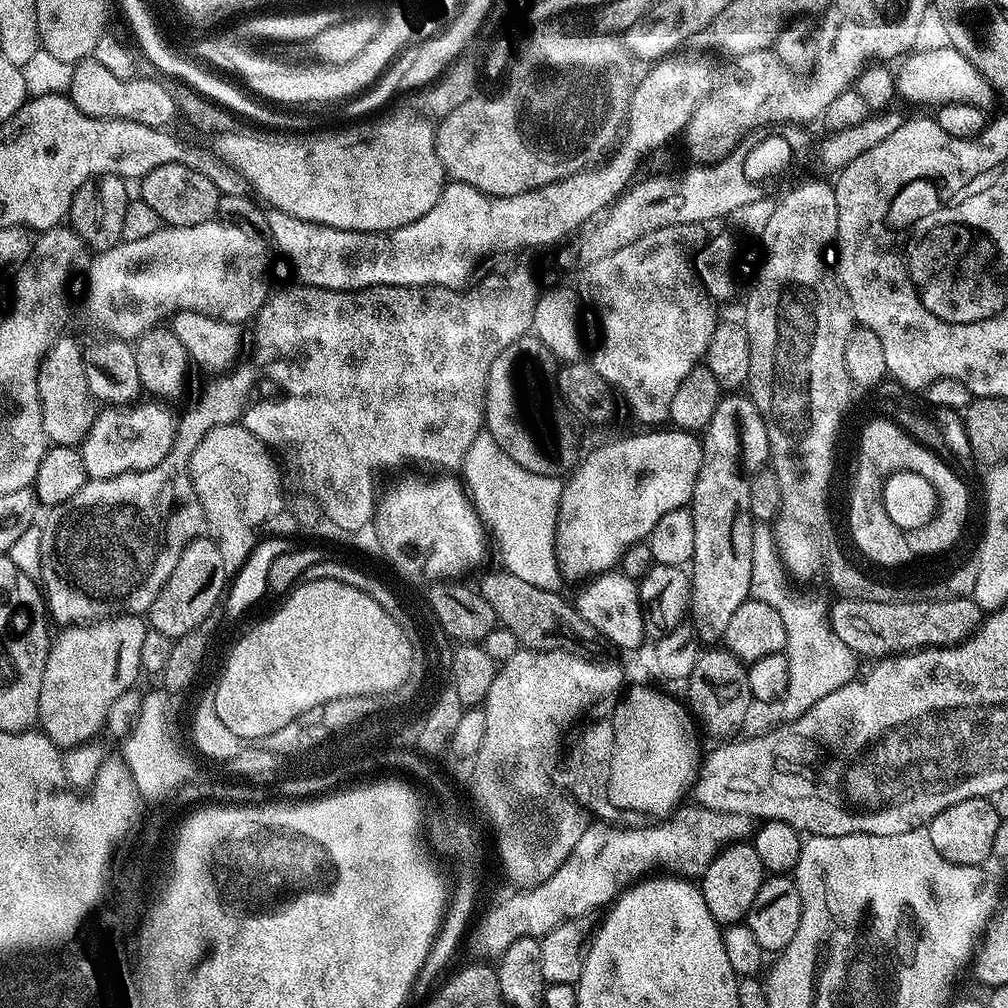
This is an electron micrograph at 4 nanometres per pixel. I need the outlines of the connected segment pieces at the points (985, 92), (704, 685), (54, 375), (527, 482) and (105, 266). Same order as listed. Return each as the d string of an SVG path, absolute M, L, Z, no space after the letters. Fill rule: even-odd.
M940 48L909 54L899 63L895 73L895 93L908 102L939 108L944 104L972 105L989 111L996 95L982 74L978 74L968 58L954 48Z
M708 646L701 651L698 666L694 666L694 674L688 676L686 687L686 700L695 719L702 725L703 731L712 736L735 737L739 733L736 731L747 722L748 711L754 707L746 664L724 646Z
M61 335L57 339L40 366L40 401L44 407L44 425L49 441L61 448L79 446L92 429L98 411L98 401L86 378L82 344L68 335Z
M479 447L468 451L462 472L472 476L470 495L495 547L496 544L500 547L500 560L504 563L501 565L510 574L522 578L522 582L538 586L538 590L560 592L562 573L556 560L556 523L560 518L565 481L559 475L543 476L510 466L507 451L496 452L489 460L480 460L480 451Z
M219 218L198 226L161 226L147 238L138 238L138 242L125 240L93 257L86 273L88 297L84 304L88 307L88 316L98 327L105 328L108 336L129 342L139 340L177 312L201 312L243 325L244 320L251 321L255 317L270 295L268 248L269 241L261 233L247 232Z

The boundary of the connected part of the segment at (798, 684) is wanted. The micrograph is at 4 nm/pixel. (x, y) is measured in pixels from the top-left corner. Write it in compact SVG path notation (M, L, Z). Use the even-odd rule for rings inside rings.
M764 522L757 523L752 530L748 594L749 599L776 608L784 625L786 642L783 653L790 667L790 682L787 683L787 694L781 697L778 707L782 712L781 719L790 722L806 714L811 706L838 690L839 686L855 679L858 658L832 630L827 602L825 604L818 596L812 602L805 602L788 586L786 578L788 572L776 553L771 527Z

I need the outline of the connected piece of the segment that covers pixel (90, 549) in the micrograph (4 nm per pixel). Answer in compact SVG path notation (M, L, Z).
M240 368L237 372L227 372L220 374L225 374L225 376L217 375L212 378L217 378L217 380L209 382L208 389L201 396L200 401L185 416L181 415L179 417L176 441L172 443L170 454L166 454L166 458L162 458L162 462L158 462L158 466L154 466L145 472L127 472L114 478L88 479L82 486L82 490L78 490L78 494L74 494L74 498L66 498L66 502L62 502L47 513L48 521L45 522L44 533L40 536L40 576L38 575L38 583L42 589L46 611L55 623L57 620L60 626L75 626L77 624L91 624L95 621L106 620L121 614L147 613L148 607L154 602L154 598L158 598L162 586L166 586L166 578L170 578L170 574L174 574L174 566L178 566L178 558L182 558L182 550L186 550L186 546L190 541L197 539L205 531L203 507L200 504L199 495L196 493L196 488L192 484L191 474L188 471L191 455L194 454L194 450L197 450L198 444L206 438L208 431L214 430L220 424L237 423L243 417L250 401L253 399L253 397L251 398L252 387L256 384L256 372L252 368Z

